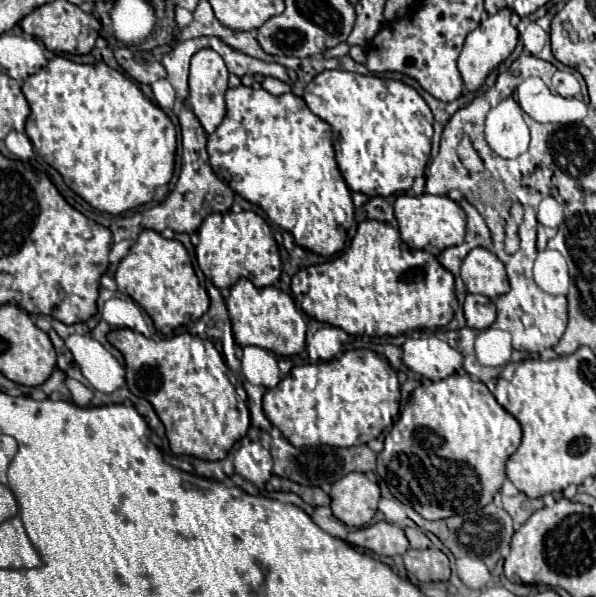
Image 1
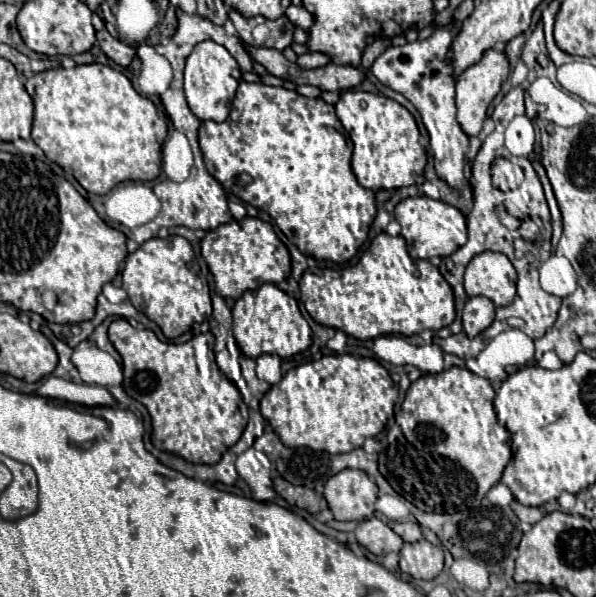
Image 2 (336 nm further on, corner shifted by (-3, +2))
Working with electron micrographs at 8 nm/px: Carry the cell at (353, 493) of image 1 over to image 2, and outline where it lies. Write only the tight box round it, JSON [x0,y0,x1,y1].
[324,469,378,521]

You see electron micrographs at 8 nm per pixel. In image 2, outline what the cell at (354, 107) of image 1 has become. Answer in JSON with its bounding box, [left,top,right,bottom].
[334,89,426,191]

